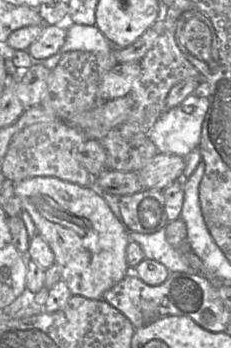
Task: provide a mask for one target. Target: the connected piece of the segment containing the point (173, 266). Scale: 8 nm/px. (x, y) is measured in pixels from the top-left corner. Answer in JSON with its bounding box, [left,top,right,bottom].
[129,227,197,273]

